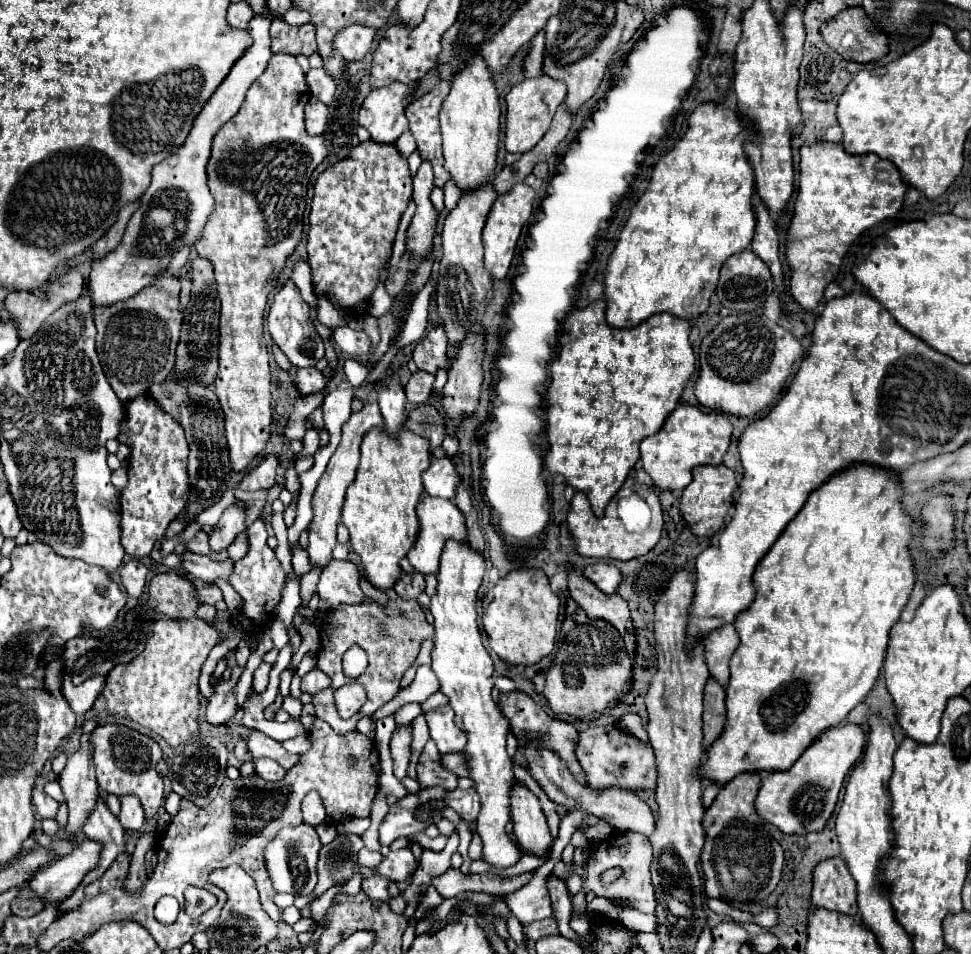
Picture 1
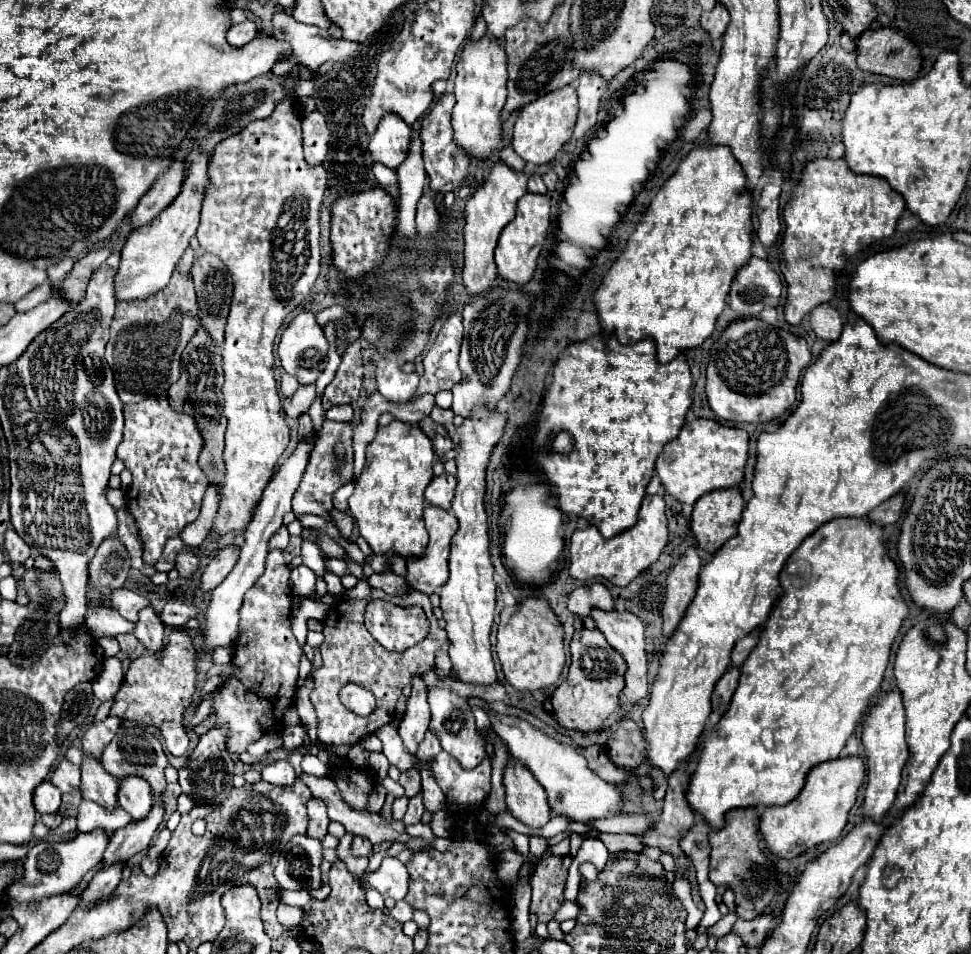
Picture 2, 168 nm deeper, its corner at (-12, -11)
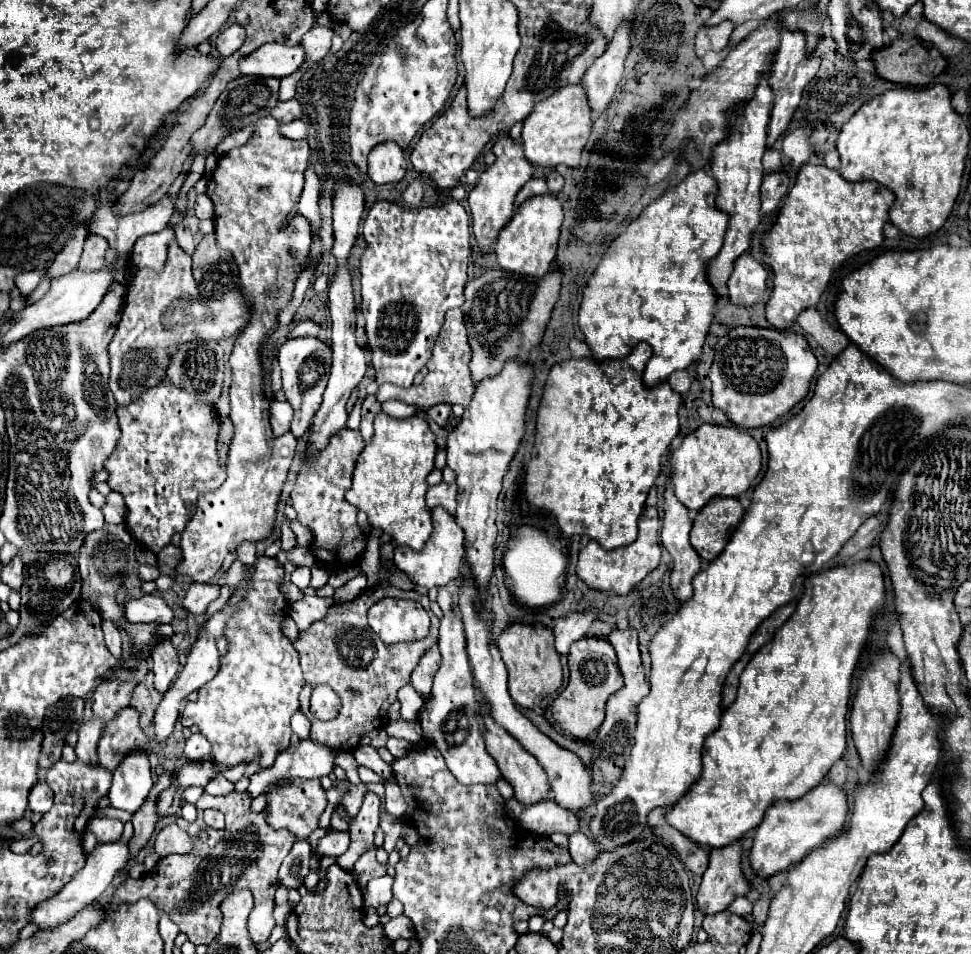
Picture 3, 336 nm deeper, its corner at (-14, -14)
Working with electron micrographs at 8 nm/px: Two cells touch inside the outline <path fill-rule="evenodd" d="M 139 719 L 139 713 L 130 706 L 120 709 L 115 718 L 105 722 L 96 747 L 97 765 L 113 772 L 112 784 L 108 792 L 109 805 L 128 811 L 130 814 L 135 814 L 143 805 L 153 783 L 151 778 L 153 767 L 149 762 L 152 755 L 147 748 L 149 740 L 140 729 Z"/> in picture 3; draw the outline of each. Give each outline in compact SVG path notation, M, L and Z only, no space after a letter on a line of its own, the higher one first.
M129 706L120 709L115 718L105 722L96 747L98 766L113 772L132 748L148 746L148 736L140 729L139 719L139 713Z
M147 747L132 748L123 756L112 775L108 792L111 807L135 814L143 805L153 783L151 756Z

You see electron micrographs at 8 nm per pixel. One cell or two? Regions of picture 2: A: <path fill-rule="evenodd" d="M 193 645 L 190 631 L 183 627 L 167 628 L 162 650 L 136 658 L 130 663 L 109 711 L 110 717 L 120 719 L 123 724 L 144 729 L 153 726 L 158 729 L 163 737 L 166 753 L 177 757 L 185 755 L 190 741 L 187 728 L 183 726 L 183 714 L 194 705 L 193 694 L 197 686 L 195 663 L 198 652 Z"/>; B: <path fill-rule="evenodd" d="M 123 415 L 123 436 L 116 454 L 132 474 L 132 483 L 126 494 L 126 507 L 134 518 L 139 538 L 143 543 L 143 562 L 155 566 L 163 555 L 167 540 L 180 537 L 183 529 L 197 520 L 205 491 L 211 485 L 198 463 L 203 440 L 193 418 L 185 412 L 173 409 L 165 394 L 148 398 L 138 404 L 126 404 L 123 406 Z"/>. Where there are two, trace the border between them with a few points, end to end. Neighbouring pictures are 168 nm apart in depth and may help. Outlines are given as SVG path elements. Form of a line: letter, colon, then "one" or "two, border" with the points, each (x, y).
A: one
B: one

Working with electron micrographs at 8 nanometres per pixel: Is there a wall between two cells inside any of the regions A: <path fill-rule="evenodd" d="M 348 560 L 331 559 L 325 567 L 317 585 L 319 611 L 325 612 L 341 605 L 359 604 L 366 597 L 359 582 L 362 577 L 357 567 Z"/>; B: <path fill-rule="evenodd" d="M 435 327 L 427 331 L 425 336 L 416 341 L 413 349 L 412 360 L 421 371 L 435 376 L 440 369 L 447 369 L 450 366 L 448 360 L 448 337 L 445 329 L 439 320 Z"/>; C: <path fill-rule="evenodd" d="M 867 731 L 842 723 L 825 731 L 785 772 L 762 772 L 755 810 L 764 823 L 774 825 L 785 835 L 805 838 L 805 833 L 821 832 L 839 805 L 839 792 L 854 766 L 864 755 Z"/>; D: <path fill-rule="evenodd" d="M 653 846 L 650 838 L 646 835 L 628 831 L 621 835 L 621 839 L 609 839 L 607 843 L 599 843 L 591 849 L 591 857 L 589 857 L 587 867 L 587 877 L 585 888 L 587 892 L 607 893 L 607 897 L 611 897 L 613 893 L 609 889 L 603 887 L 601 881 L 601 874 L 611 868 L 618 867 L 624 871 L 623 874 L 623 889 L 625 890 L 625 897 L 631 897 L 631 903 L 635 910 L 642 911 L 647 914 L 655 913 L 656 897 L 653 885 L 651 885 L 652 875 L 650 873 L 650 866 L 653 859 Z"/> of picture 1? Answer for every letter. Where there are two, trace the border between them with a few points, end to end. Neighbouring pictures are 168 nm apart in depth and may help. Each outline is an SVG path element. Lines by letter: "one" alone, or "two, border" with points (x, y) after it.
A: one
B: one
C: one
D: one

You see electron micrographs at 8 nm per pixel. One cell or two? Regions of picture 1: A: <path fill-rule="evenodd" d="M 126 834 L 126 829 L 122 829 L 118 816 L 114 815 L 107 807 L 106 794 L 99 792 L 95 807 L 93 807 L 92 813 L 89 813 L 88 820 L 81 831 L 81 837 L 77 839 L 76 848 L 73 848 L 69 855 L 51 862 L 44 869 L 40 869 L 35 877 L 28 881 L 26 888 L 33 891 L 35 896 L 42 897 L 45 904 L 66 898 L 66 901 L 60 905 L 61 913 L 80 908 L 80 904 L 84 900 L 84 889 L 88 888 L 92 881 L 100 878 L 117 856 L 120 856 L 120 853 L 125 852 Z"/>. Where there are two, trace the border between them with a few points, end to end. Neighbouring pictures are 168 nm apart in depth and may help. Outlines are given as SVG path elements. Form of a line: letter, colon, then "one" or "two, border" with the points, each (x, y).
A: two, border (81, 835), (95, 839), (101, 845), (101, 850), (96, 864), (67, 898)

